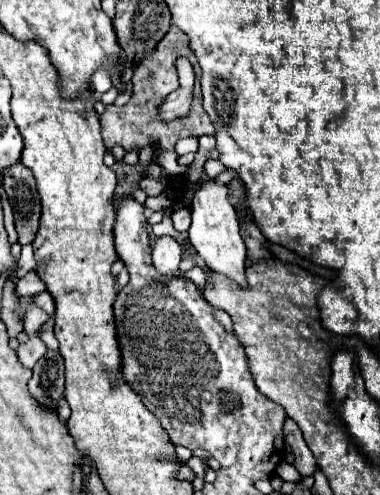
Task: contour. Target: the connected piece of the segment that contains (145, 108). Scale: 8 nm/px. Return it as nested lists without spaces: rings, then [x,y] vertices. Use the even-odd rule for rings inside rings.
[[[172,26],[168,30],[168,34],[164,36],[164,42],[160,42],[160,46],[156,48],[156,54],[150,54],[138,68],[136,68],[136,74],[132,78],[132,86],[134,86],[134,92],[132,92],[132,98],[124,104],[124,106],[118,107],[115,105],[107,105],[104,114],[100,116],[100,126],[102,126],[102,138],[104,138],[104,144],[106,148],[112,148],[112,146],[122,146],[124,150],[130,150],[132,146],[138,146],[138,148],[144,148],[144,146],[150,146],[150,144],[156,144],[160,150],[174,150],[174,144],[176,140],[180,138],[186,138],[186,136],[194,136],[194,138],[200,138],[204,134],[214,134],[214,126],[208,118],[208,114],[204,112],[202,108],[202,92],[200,92],[200,66],[196,62],[196,56],[194,52],[190,50],[190,44],[188,44],[188,36]],[[178,56],[186,56],[192,64],[194,64],[194,70],[196,70],[196,84],[194,84],[194,100],[192,100],[192,106],[190,106],[190,114],[184,118],[184,120],[170,120],[170,122],[164,122],[160,118],[156,118],[156,110],[160,108],[160,104],[164,102],[164,98],[174,92],[178,88],[178,74],[176,74],[176,58]]]

